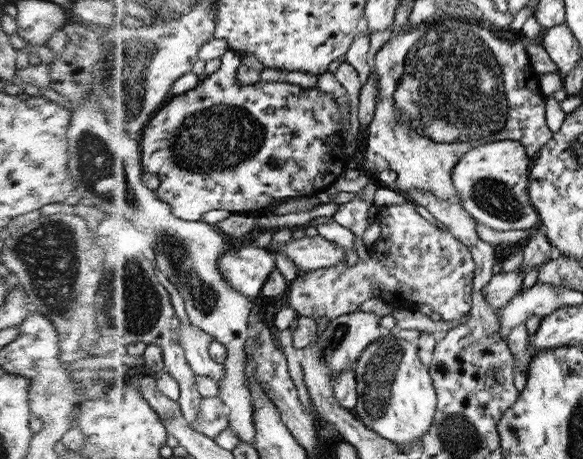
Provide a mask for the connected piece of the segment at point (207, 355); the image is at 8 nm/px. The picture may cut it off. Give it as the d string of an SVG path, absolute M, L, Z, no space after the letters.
M194 324L181 326L181 343L185 346L189 363L197 376L211 376L221 384L226 374L226 365L212 358L210 345L214 341L215 336L202 327Z

